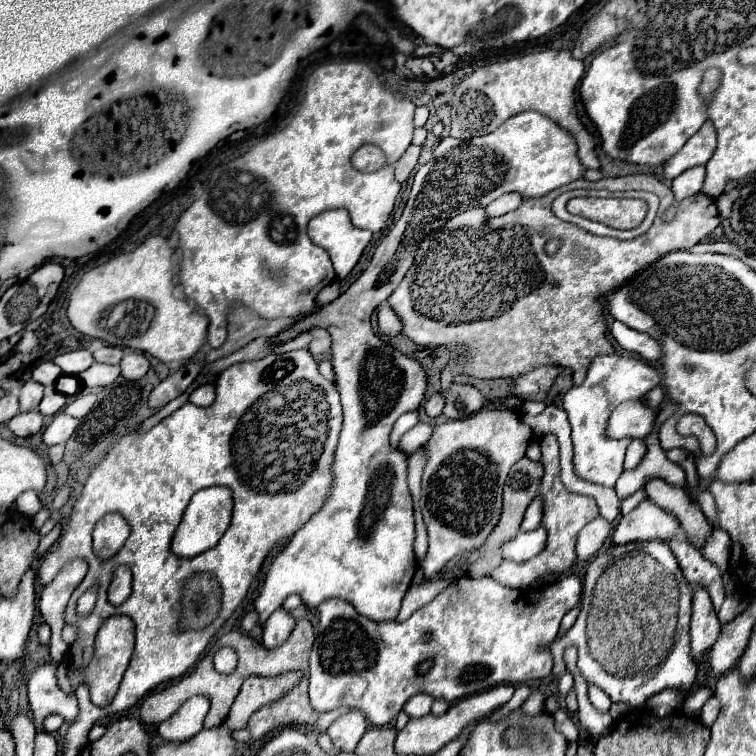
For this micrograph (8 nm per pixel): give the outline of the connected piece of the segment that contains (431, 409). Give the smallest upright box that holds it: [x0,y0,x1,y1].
[426,394,446,418]

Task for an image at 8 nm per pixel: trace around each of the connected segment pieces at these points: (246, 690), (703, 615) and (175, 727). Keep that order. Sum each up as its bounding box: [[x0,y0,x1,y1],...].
[[224,674,300,730],[690,584,720,660],[158,696,210,742]]

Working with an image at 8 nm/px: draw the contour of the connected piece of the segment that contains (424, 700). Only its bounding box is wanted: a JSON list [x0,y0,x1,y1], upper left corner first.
[402,694,434,718]

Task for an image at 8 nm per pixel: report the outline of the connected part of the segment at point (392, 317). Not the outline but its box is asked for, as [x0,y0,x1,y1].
[378,304,400,334]

